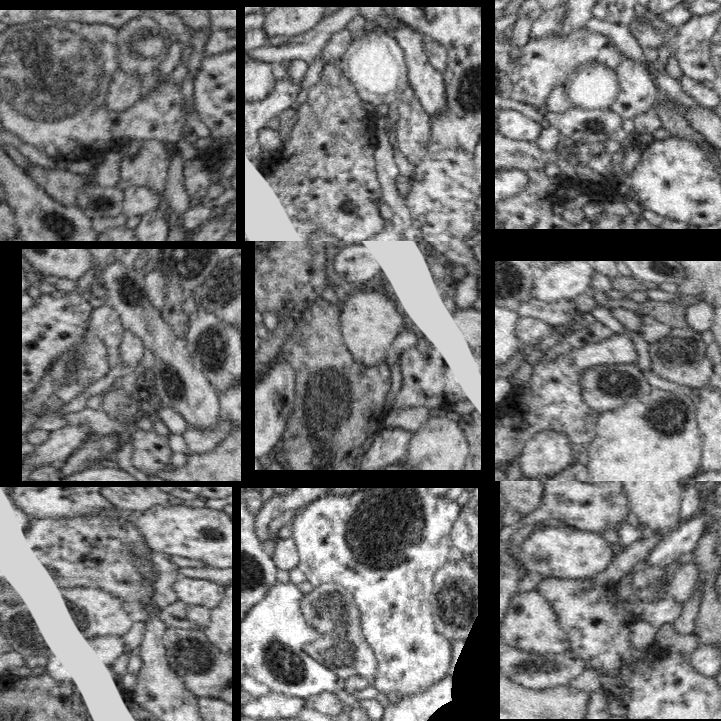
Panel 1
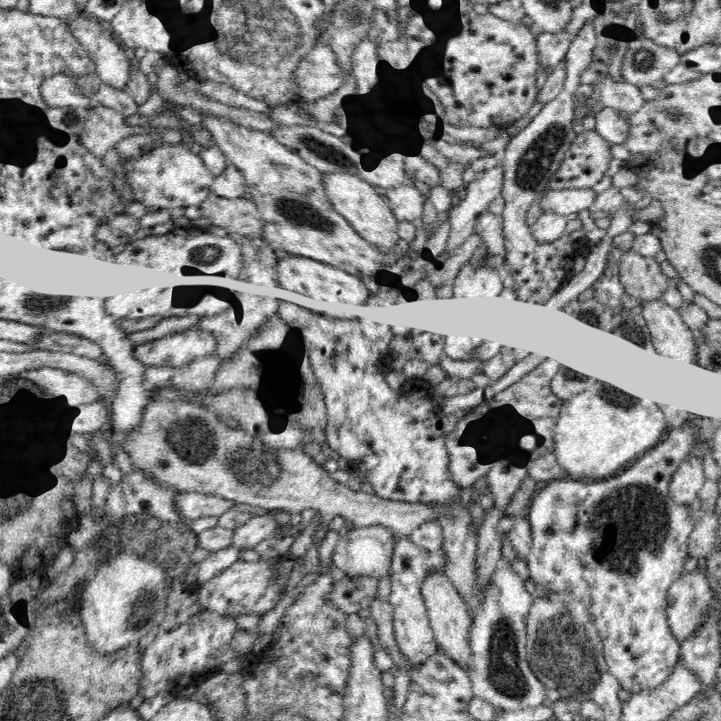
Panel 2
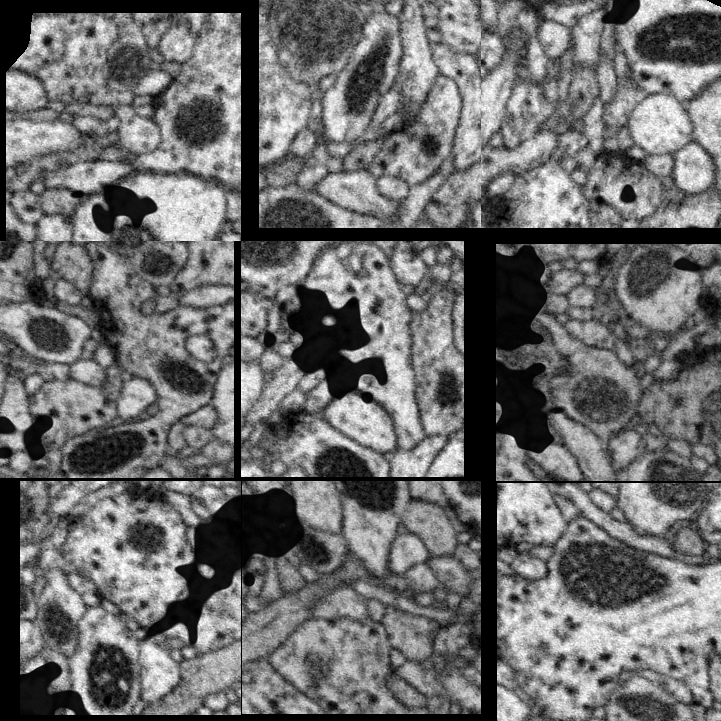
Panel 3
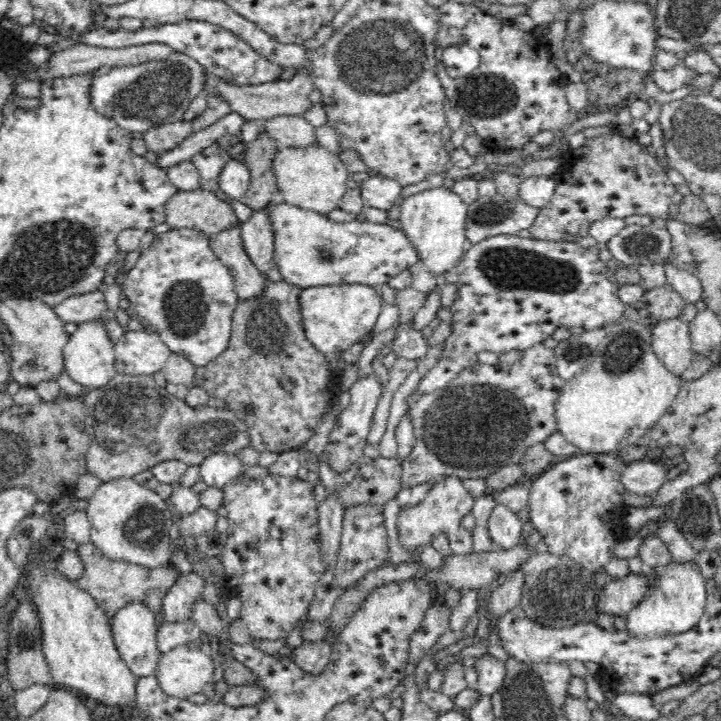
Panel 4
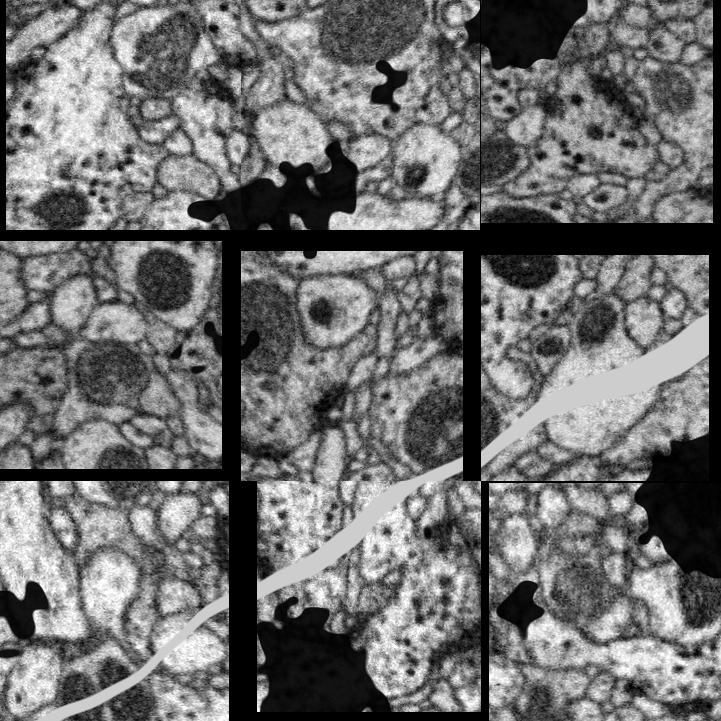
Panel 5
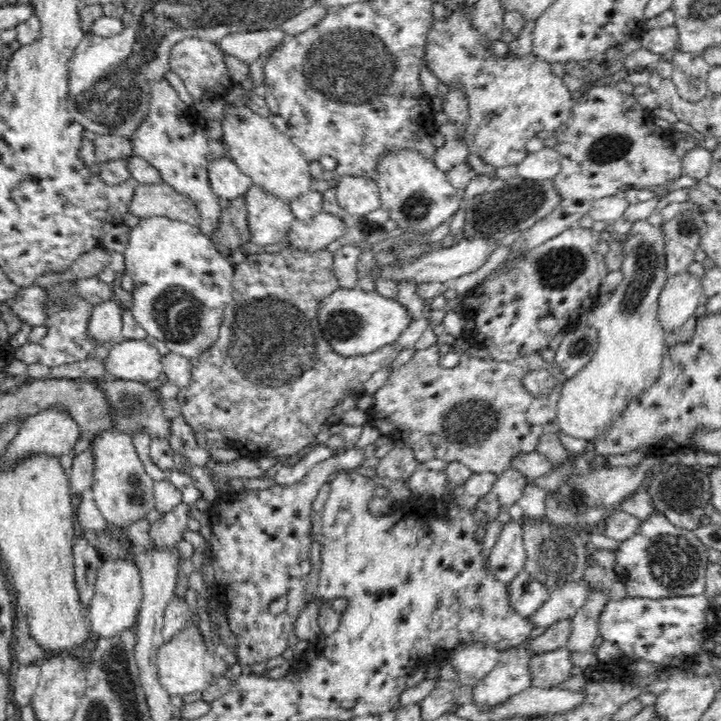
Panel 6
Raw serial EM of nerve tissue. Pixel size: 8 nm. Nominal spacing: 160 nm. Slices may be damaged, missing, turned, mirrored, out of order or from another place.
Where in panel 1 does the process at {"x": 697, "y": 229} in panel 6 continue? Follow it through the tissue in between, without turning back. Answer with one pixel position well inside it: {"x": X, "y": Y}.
{"x": 682, "y": 360}

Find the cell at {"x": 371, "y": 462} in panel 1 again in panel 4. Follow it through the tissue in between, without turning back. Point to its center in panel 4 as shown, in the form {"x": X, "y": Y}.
{"x": 134, "y": 630}

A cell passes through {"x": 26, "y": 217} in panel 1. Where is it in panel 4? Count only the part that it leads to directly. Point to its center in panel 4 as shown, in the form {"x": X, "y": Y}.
{"x": 311, "y": 250}

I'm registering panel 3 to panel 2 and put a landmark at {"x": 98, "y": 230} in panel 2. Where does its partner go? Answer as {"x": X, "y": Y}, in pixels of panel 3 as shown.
{"x": 550, "y": 577}

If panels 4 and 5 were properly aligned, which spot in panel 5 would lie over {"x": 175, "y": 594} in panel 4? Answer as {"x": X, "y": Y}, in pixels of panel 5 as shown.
{"x": 169, "y": 571}

